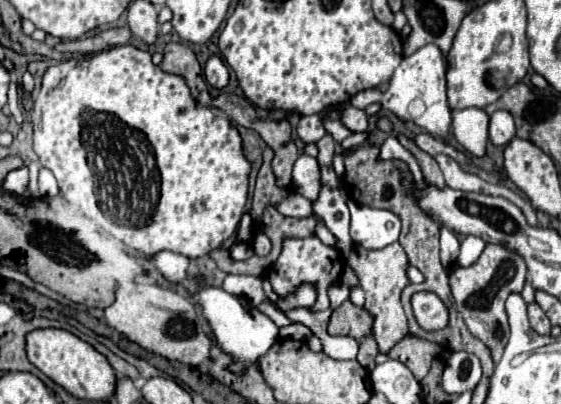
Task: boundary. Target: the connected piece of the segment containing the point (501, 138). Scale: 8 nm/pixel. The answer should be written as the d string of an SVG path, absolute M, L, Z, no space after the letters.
M497 110L489 122L489 138L495 146L505 146L515 136L515 122L507 110Z

